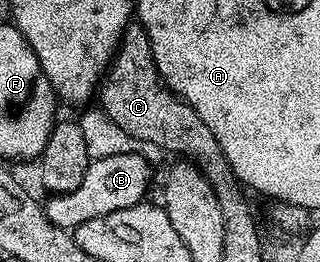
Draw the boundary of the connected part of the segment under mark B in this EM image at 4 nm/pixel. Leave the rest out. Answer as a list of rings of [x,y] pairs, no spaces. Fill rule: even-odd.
[[[135,152],[93,159],[84,172],[84,180],[75,191],[55,194],[45,199],[44,209],[48,220],[61,230],[73,232],[84,220],[96,220],[100,216],[132,208],[143,201],[150,190],[150,162],[144,155],[145,153]]]

